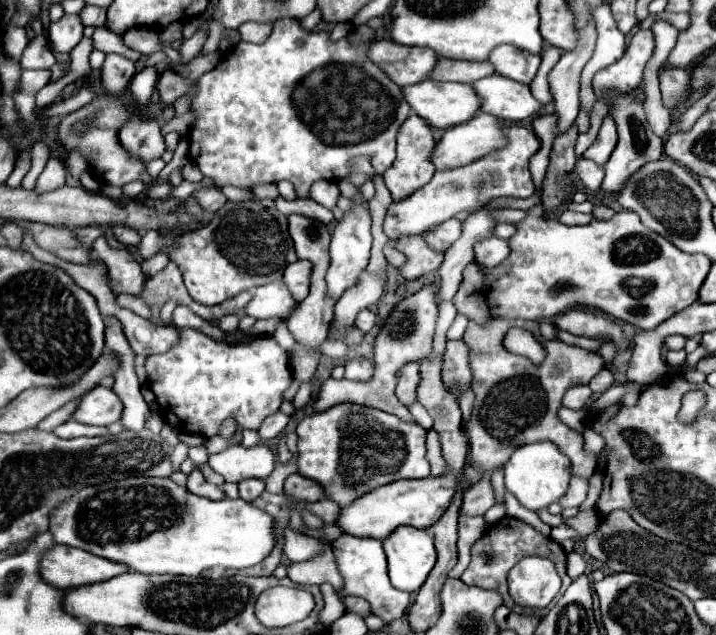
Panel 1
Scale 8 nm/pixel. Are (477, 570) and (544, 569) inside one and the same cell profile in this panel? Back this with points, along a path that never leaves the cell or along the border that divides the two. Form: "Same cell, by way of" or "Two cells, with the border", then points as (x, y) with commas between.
Two cells, with the border (525, 609), (515, 602), (508, 589), (509, 572), (523, 558), (527, 556), (540, 556), (554, 562), (556, 571), (560, 574), (562, 580), (561, 588)

